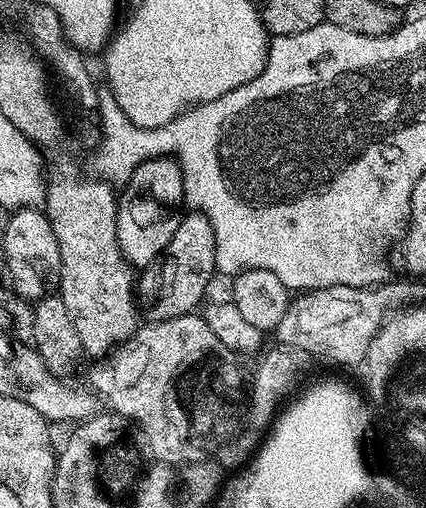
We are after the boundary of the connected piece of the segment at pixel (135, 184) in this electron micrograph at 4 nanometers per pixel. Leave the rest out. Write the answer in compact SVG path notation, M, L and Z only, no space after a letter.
M153 157L140 163L125 185L126 190L123 193L121 190L118 197L116 211L116 235L122 256L131 267L150 265L165 254L168 243L172 243L172 235L178 230L178 208L184 205L182 170L173 157Z

